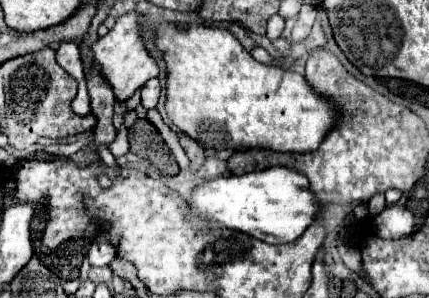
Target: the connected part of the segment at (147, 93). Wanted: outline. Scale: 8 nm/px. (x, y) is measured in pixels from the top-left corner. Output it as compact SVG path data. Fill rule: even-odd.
M158 79L146 81L144 87L142 87L142 105L146 109L154 109L156 103L158 103L158 97L160 97L160 83L158 83Z

